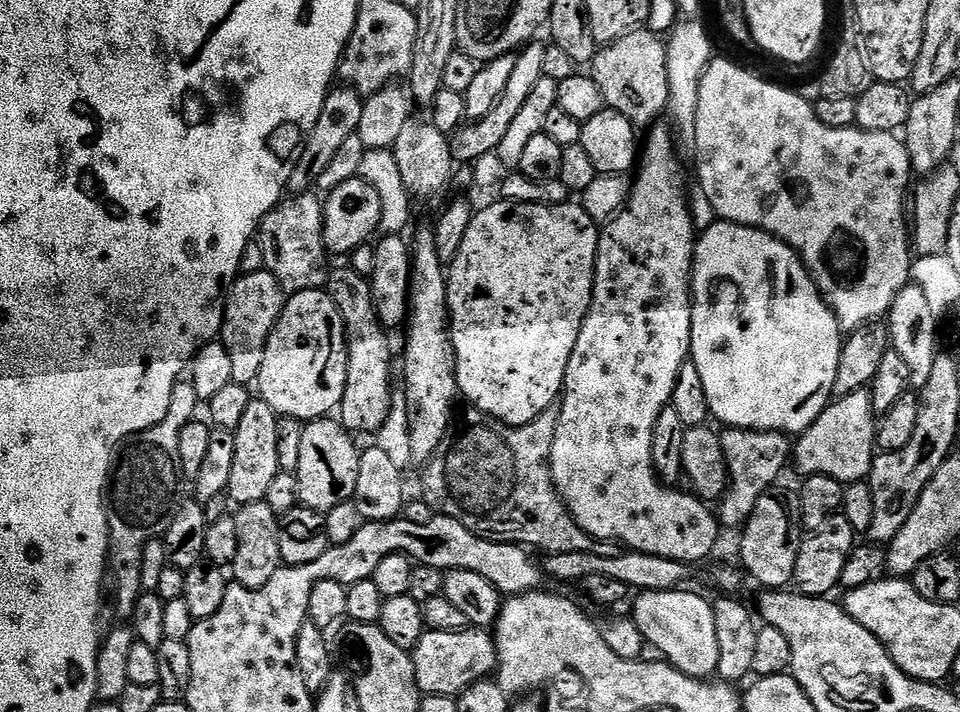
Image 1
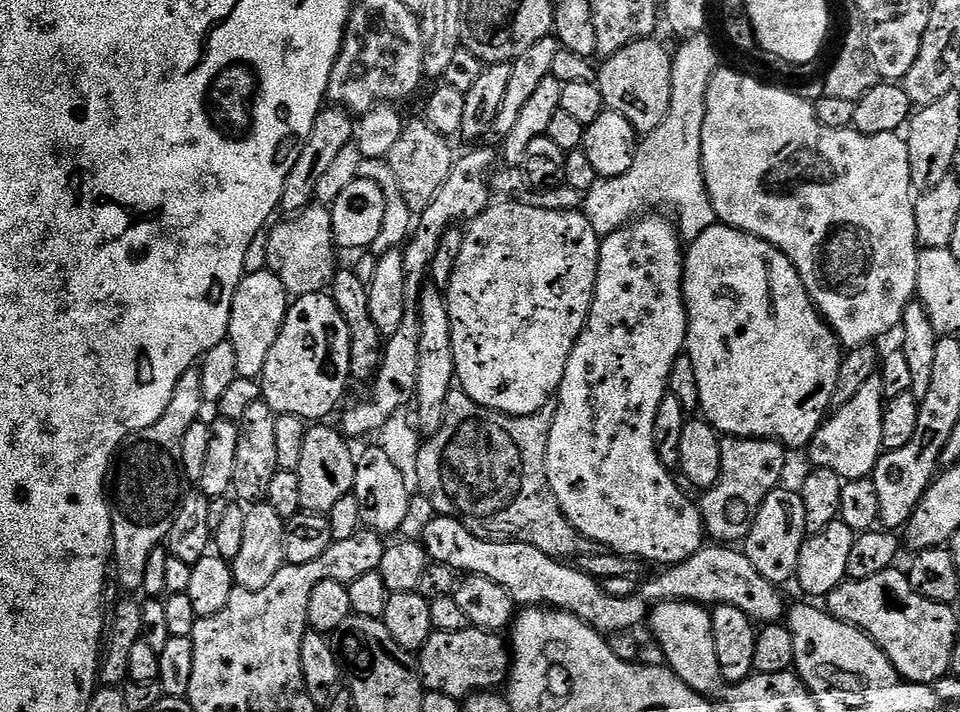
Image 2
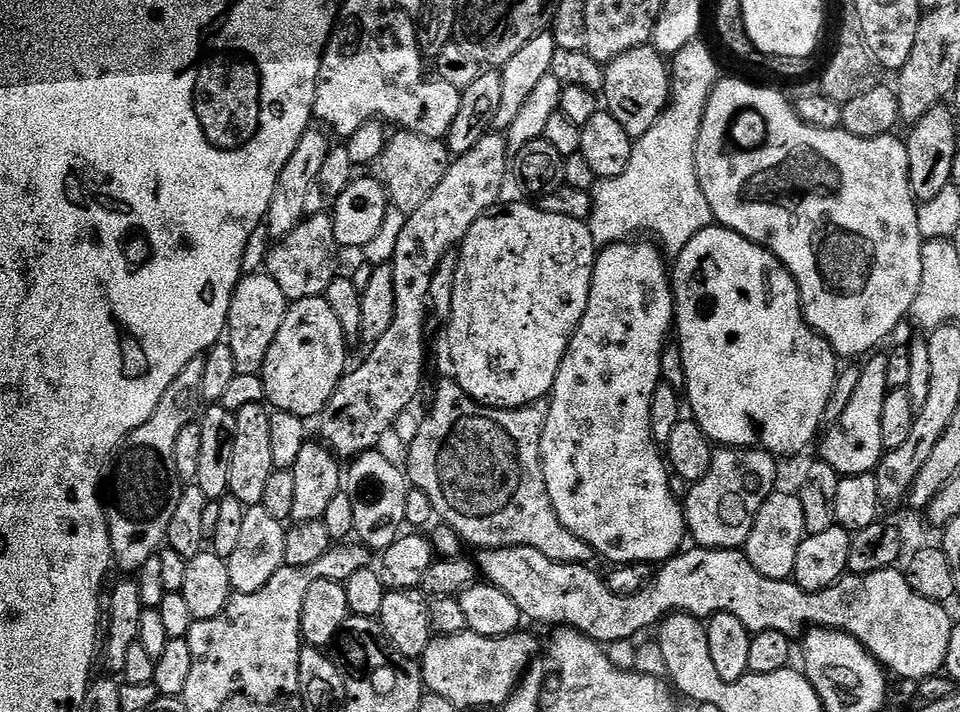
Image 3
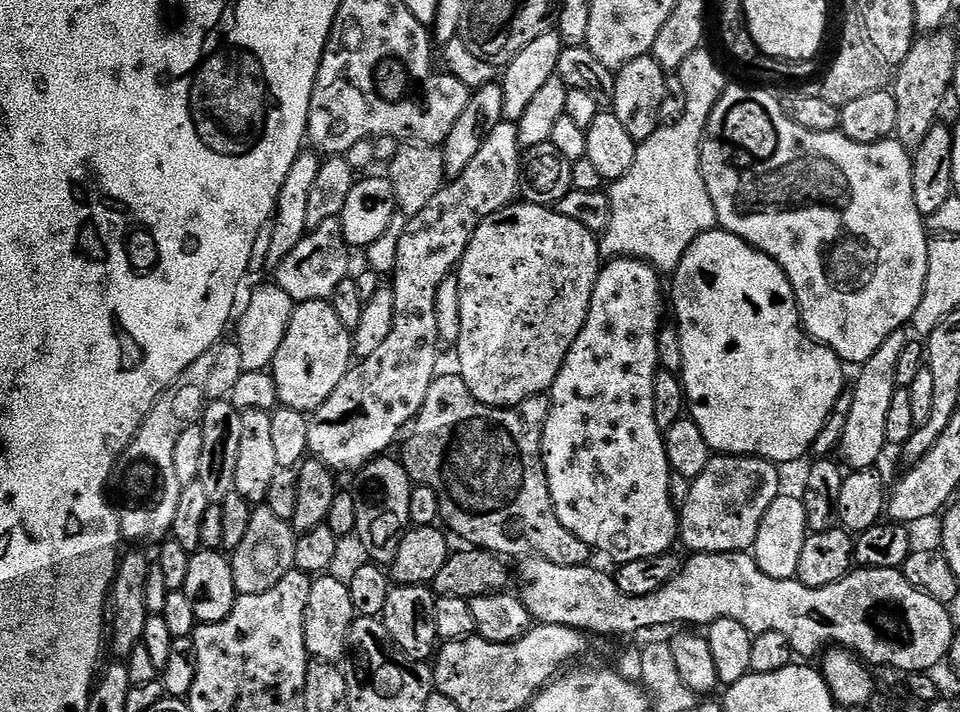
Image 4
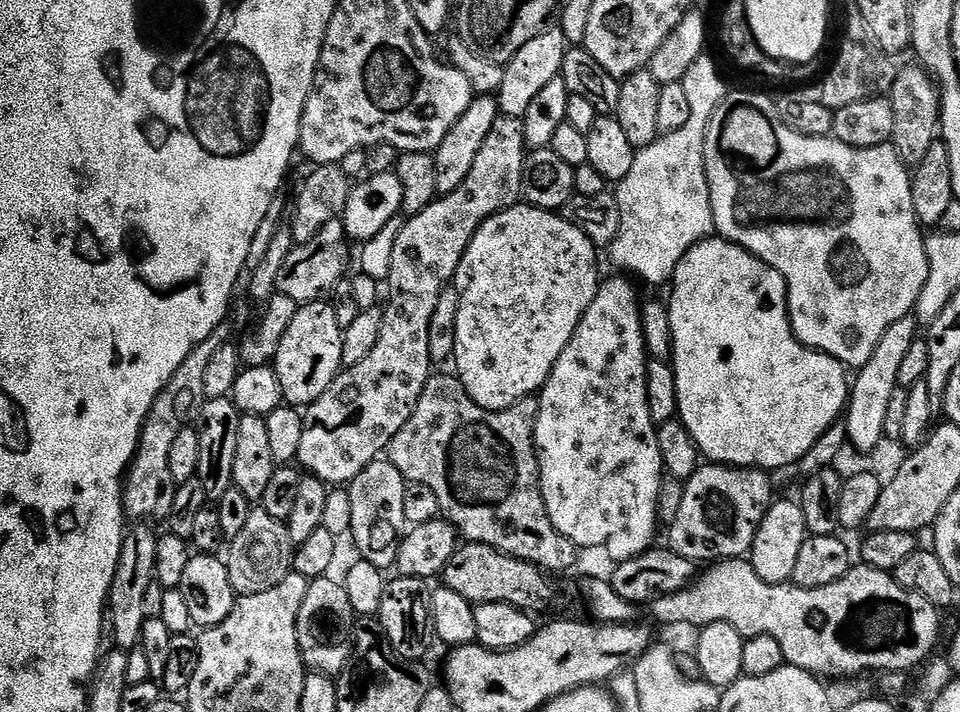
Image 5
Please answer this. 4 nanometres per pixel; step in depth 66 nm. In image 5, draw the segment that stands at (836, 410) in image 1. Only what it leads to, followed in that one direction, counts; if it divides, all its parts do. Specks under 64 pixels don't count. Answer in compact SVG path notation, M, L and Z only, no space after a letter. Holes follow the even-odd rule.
M912 314L891 324L886 334L882 334L874 354L870 354L870 362L863 364L851 381L848 406L842 423L848 432L848 444L860 452L872 452L880 443L885 443L886 406L890 406L890 398L898 387L898 365L910 350L910 342L918 339L916 331L918 325Z

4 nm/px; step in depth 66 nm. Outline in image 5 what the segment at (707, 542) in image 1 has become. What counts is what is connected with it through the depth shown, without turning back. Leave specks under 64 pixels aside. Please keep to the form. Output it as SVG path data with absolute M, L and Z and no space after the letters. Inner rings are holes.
M616 274L613 280L605 279L601 283L599 290L594 294L594 302L590 302L574 338L570 338L566 350L562 350L550 378L538 393L540 409L536 419L536 451L540 458L540 489L542 498L546 502L546 510L550 514L550 522L554 522L558 531L566 538L570 538L570 542L574 542L577 549L586 546L602 546L610 550L611 557L617 561L629 560L653 547L655 540L652 539L656 536L656 524L658 525L660 510L660 483L664 481L666 475L662 454L659 453L658 425L650 418L650 402L646 394L646 374L650 357L647 348L644 347L644 331L640 317L642 300L641 297L636 297L635 286L637 287L631 279L620 274Z

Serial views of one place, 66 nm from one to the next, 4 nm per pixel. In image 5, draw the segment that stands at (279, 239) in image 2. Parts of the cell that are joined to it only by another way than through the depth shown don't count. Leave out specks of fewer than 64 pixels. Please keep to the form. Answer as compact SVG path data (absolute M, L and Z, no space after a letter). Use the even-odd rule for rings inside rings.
M337 218L326 222L314 238L305 244L296 244L286 258L282 271L278 273L276 290L279 295L290 298L298 306L324 300L335 289L336 284L345 279L348 268L348 247L350 241L344 229L343 219Z

